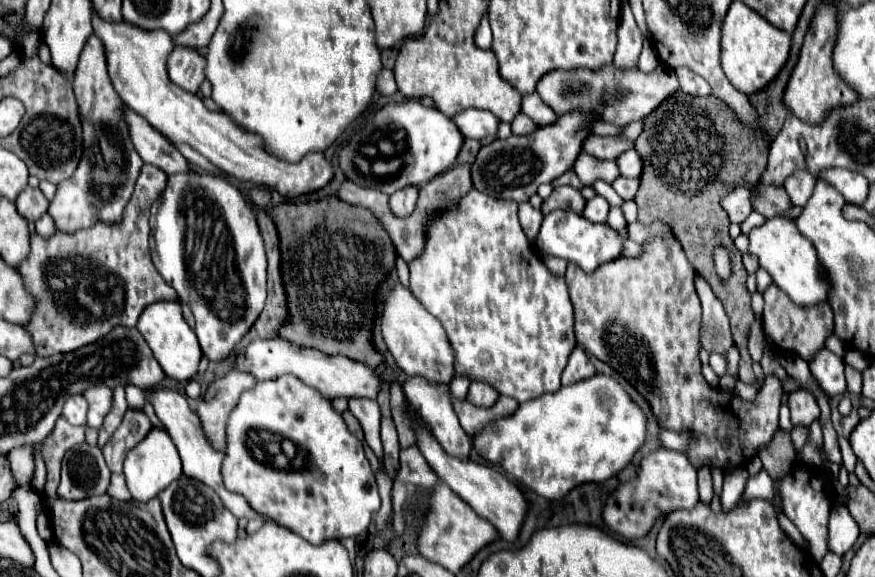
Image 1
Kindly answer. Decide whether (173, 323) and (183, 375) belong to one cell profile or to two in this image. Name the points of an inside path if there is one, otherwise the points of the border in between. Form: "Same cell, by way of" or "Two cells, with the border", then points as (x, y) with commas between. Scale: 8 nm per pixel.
Same cell, by way of (175, 356), (184, 368)

